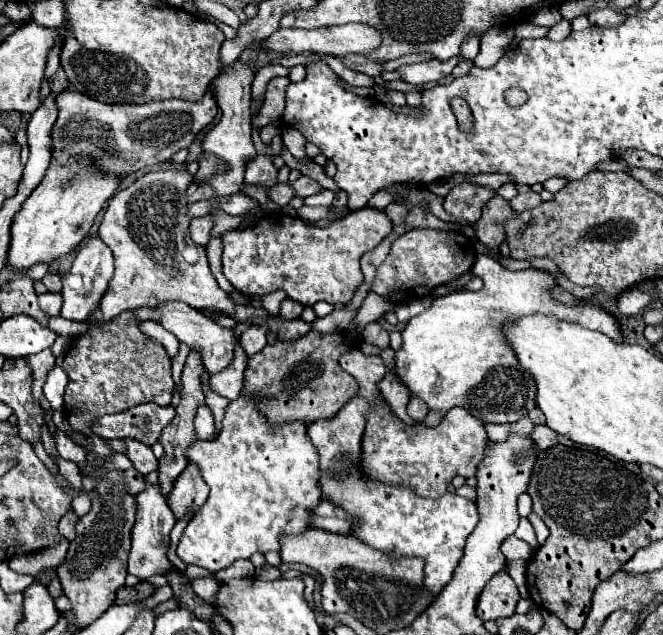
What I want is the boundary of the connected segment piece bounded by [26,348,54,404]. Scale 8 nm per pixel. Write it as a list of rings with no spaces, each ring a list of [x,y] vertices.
[[[50,348],[38,352],[38,354],[30,354],[26,356],[26,364],[30,366],[32,370],[32,396],[34,396],[34,402],[40,404],[40,400],[44,398],[44,392],[42,392],[42,386],[46,382],[46,376],[48,372],[54,368],[54,354]]]

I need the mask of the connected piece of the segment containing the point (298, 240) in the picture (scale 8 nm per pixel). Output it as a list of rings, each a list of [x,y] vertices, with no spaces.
[[[376,208],[348,212],[326,228],[318,228],[286,214],[266,214],[256,226],[238,228],[222,236],[222,270],[226,278],[230,272],[228,280],[246,296],[284,290],[288,298],[304,306],[314,306],[320,300],[328,304],[348,304],[354,290],[364,282],[360,256],[376,248],[390,232],[392,222]]]

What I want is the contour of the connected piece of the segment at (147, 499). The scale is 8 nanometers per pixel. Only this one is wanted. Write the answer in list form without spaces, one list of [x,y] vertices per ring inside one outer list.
[[[144,476],[144,484],[146,488],[136,496],[138,510],[136,510],[136,524],[132,528],[132,550],[128,556],[128,574],[134,574],[140,580],[154,574],[164,574],[174,568],[166,556],[166,550],[170,546],[170,530],[176,524],[174,514],[166,504],[166,496],[160,490],[160,484],[148,482],[146,476]]]

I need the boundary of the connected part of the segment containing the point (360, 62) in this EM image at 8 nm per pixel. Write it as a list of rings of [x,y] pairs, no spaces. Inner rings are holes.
[[[346,54],[342,56],[342,64],[350,70],[356,70],[356,72],[362,72],[362,74],[368,74],[368,76],[380,76],[380,70],[382,70],[382,64],[370,64],[370,60],[366,60],[364,56],[360,54]]]

